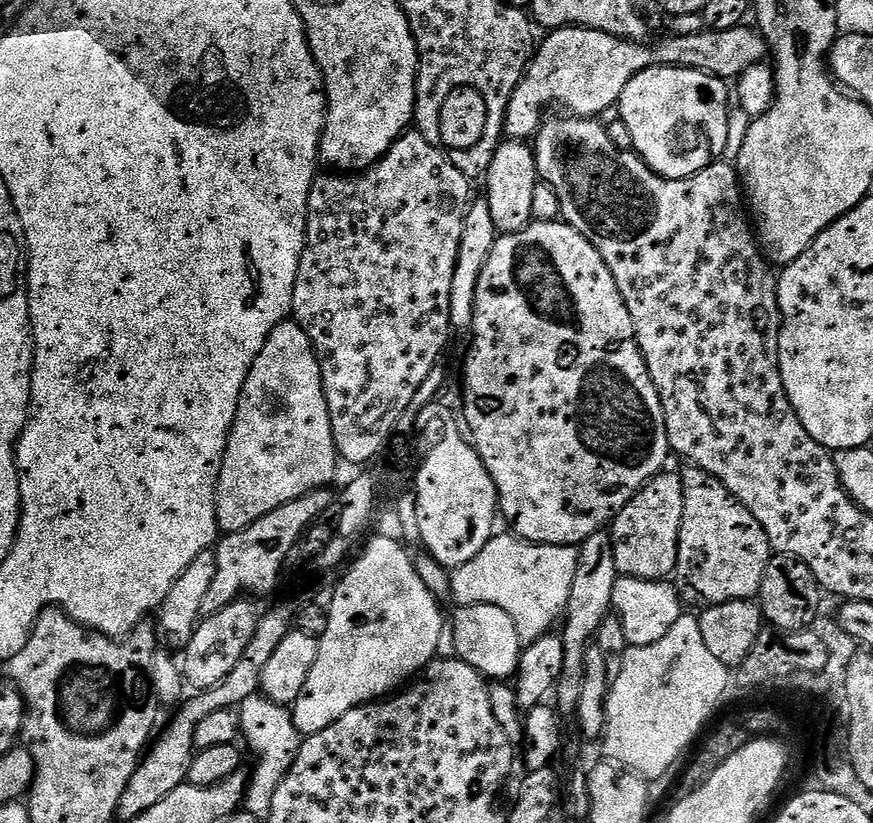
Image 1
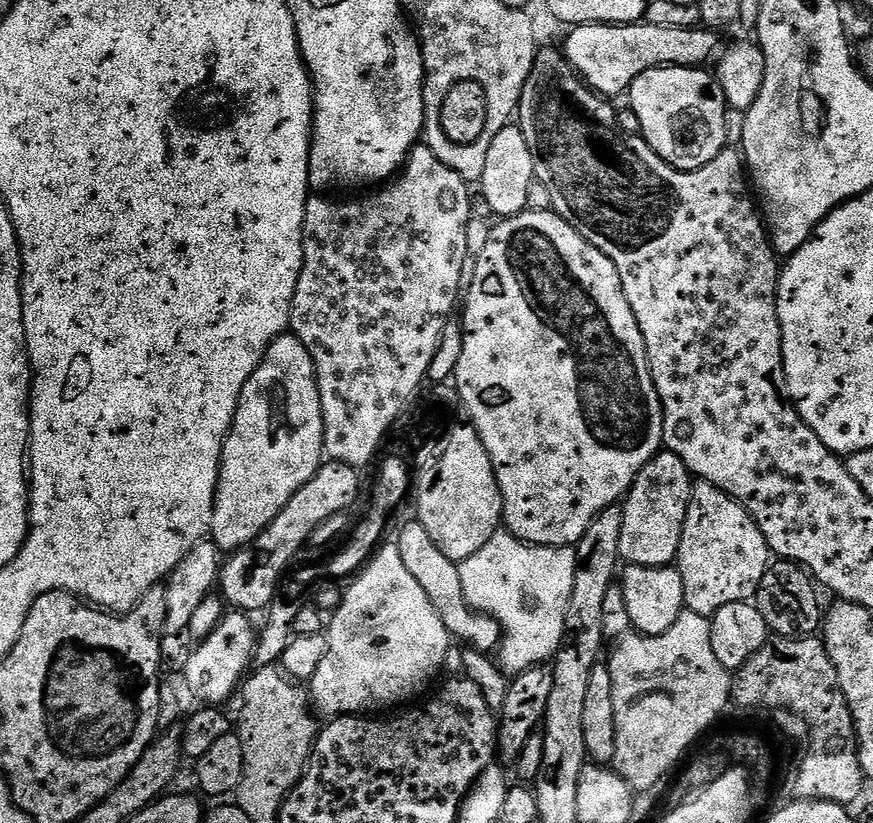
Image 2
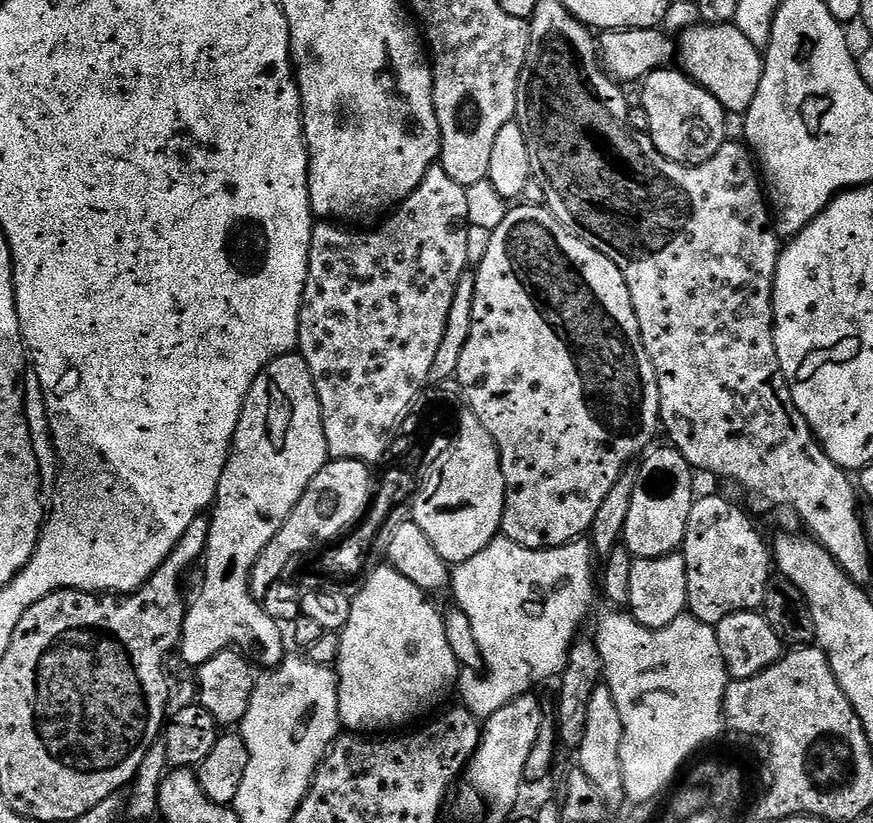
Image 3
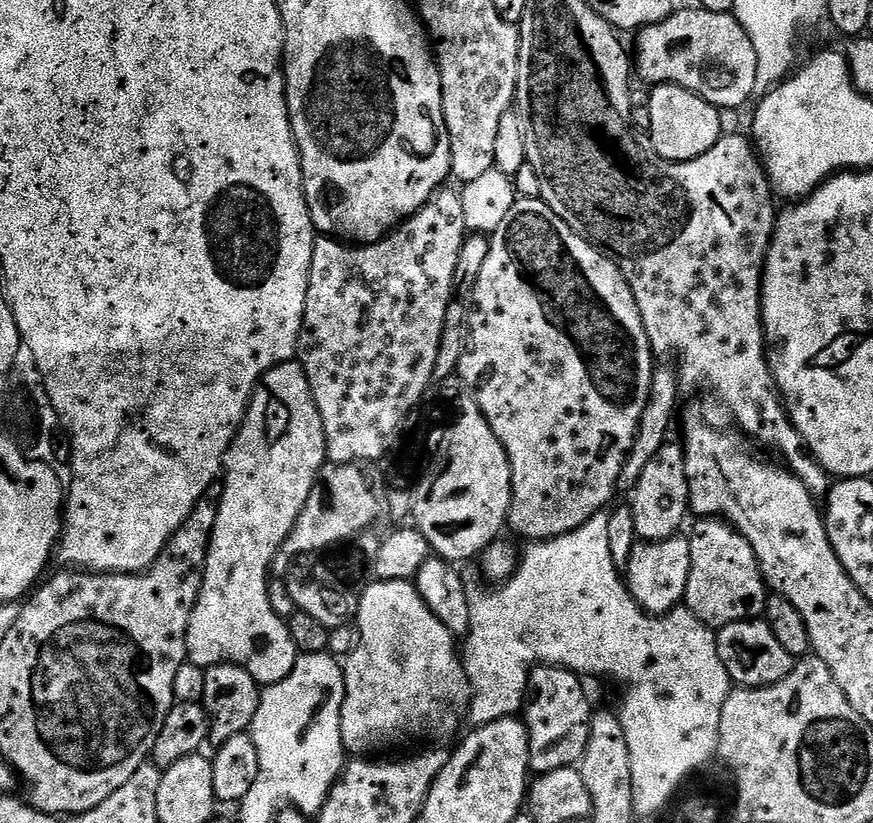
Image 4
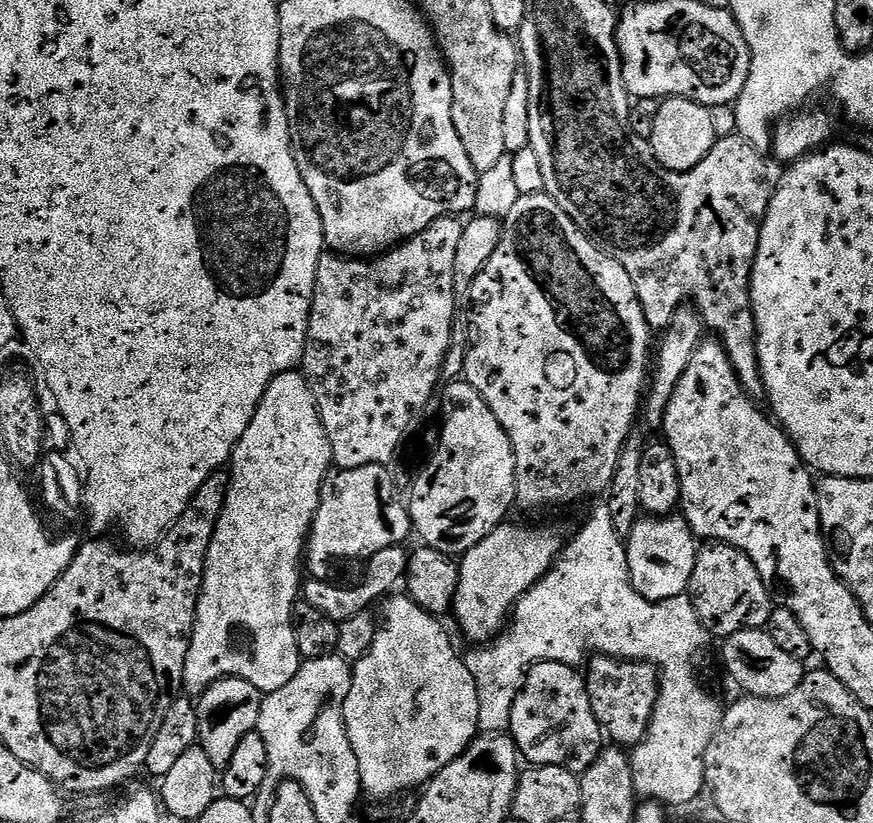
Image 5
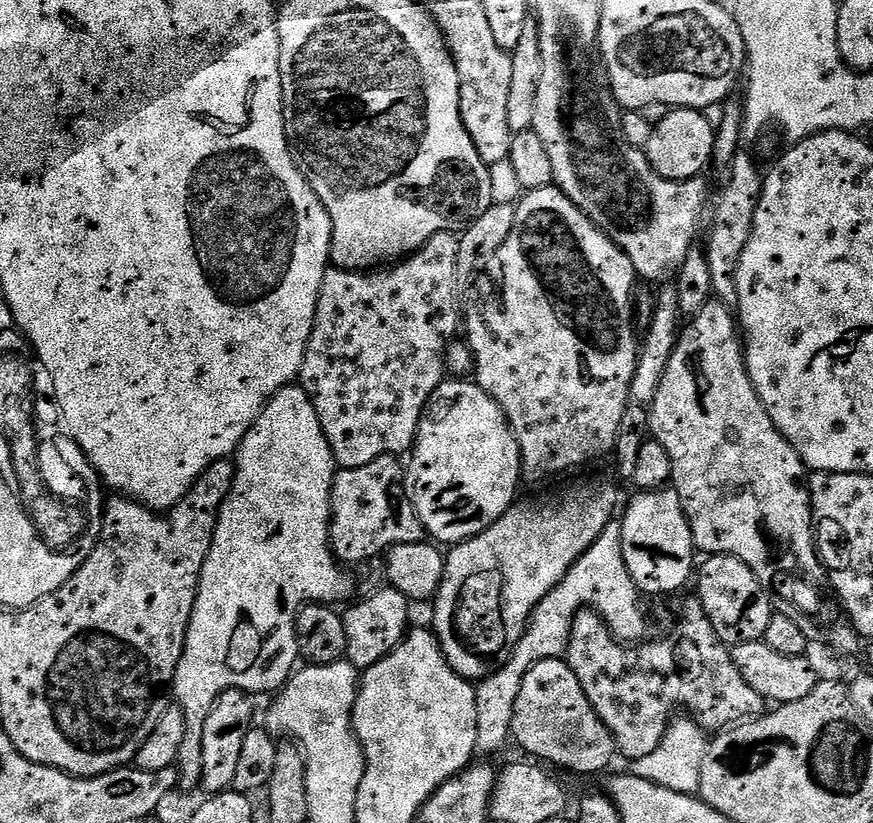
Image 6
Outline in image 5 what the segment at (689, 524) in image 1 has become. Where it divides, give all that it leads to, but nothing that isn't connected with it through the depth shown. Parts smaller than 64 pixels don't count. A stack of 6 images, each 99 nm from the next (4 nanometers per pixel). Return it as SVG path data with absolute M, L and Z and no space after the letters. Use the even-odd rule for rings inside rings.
M708 542L697 551L694 574L686 594L694 602L694 610L712 638L738 634L738 630L747 628L764 628L774 607L773 593L762 582L754 562L750 562L745 552L729 544Z

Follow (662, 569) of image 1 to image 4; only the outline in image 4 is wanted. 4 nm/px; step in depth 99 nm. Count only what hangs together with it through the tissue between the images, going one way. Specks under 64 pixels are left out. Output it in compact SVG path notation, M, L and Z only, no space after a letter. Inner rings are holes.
M669 442L654 454L654 459L642 470L636 489L630 493L630 507L634 514L636 535L641 541L669 540L681 531L684 519L689 519L690 486L686 474L686 458L679 443Z

